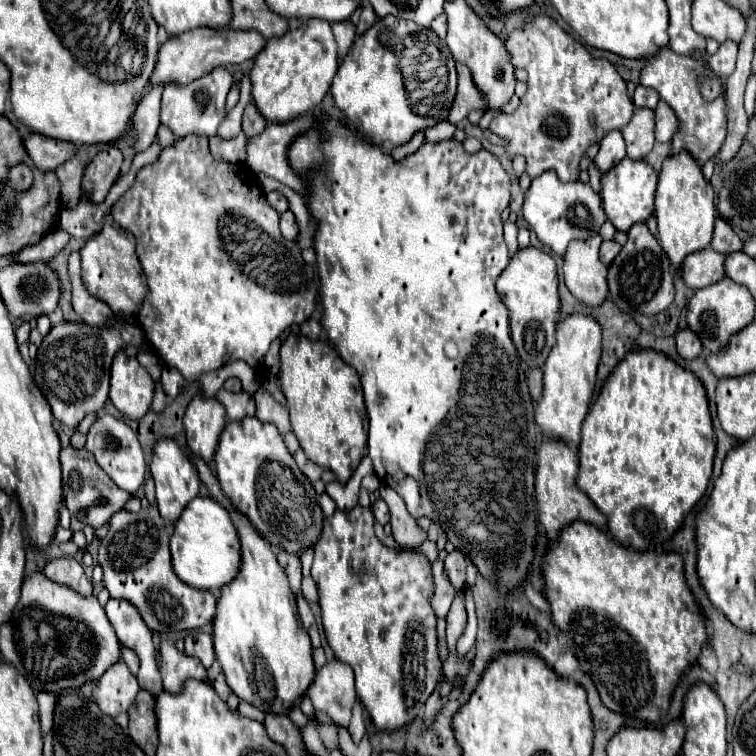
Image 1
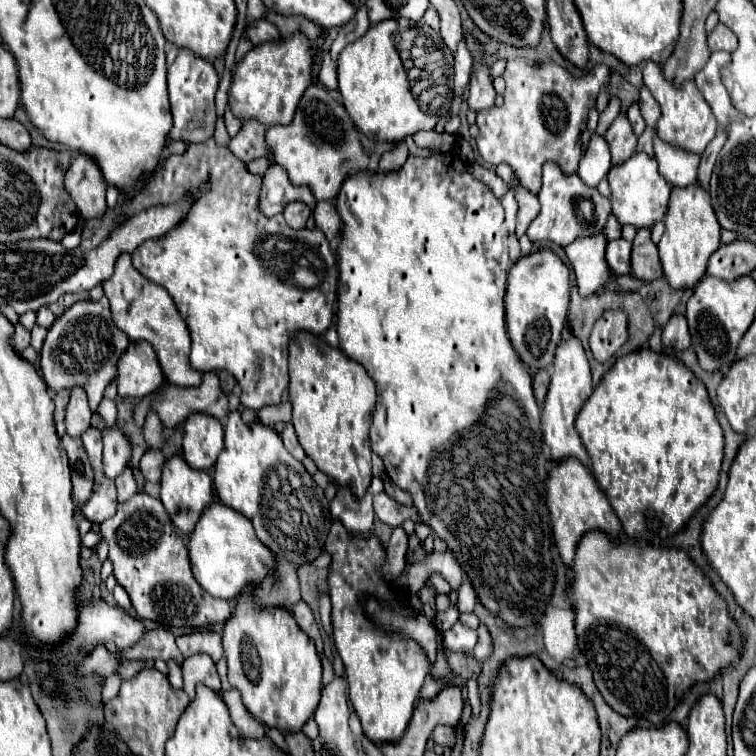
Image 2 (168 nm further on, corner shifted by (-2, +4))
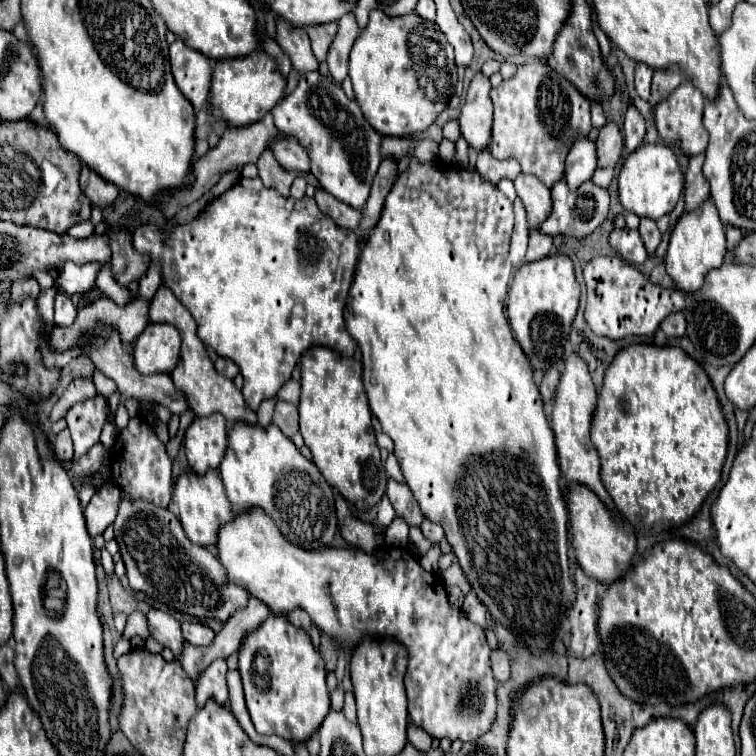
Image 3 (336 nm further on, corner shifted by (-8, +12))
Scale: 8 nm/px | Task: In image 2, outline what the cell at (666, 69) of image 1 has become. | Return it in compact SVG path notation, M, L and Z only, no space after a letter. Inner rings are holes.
M654 62L644 64L643 84L650 88L652 96L656 98L656 102L662 108L662 118L658 120L658 126L656 126L658 138L662 138L668 144L678 146L680 150L686 150L692 154L702 154L706 150L706 146L710 144L710 140L714 138L718 122L712 114L710 104L698 92L696 84L690 80L690 84L682 84L682 88L674 88L674 84L664 80L662 64L654 64Z

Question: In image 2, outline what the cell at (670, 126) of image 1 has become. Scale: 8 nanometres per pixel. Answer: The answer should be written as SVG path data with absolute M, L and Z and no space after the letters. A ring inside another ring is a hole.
M646 86L640 88L640 110L642 110L642 116L646 120L646 124L650 128L656 128L658 124L658 116L660 116L660 108L658 108L658 102L654 100L654 96L650 94L650 90Z

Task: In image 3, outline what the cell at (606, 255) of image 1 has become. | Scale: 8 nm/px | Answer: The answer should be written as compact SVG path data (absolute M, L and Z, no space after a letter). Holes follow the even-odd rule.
M628 228L614 230L610 236L610 244L618 252L618 256L628 264L642 264L648 258L648 252L640 240L638 230L628 230Z

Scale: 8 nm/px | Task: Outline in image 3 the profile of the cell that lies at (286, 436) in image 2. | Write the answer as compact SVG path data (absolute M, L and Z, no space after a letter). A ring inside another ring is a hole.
M276 400L276 408L274 408L274 416L272 422L282 428L282 432L286 436L292 436L298 432L298 406L284 402L284 400Z

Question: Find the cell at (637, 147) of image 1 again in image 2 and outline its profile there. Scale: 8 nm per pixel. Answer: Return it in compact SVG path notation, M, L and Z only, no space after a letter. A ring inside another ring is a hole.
M620 114L614 120L610 130L606 132L606 140L612 150L612 164L622 164L636 152L638 136L634 136L634 128L626 118L626 114Z

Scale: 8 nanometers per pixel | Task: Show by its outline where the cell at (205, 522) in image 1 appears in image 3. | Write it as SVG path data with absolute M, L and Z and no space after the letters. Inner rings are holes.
M254 508L250 512L244 512L244 514L238 514L230 524L222 526L220 532L218 532L218 560L222 562L222 566L228 570L228 578L230 582L242 586L250 596L262 600L270 610L272 614L288 614L292 612L294 608L302 608L304 612L308 612L308 616L312 618L312 622L322 630L322 634L326 634L330 640L334 640L336 644L348 648L348 650L354 650L356 646L360 646L360 642L364 640L364 636L370 636L370 638L392 638L396 640L398 644L402 644L406 650L408 650L408 668L406 668L406 694L408 694L408 714L410 714L410 722L424 728L432 738L450 738L450 740L460 740L460 742L476 742L484 732L488 732L496 720L496 682L494 682L494 676L492 676L492 668L490 668L490 646L486 642L486 634L484 630L470 622L466 618L466 614L458 608L454 608L450 602L448 602L448 592L444 588L444 582L440 578L440 574L434 574L434 572L426 572L416 554L410 550L410 548L400 548L400 546L384 546L384 548L378 548L376 552L372 554L366 554L362 548L324 548L324 550L304 550L304 548L296 548L294 544L290 544L288 540L284 540L284 536L280 534L280 530L276 528L276 524L266 516L266 512L262 512L260 508Z

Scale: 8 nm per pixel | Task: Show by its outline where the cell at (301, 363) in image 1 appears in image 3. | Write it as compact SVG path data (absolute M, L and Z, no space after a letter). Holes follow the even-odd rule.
M312 346L302 356L302 396L300 396L300 434L312 452L312 462L318 466L322 476L336 488L348 504L356 510L366 512L380 504L386 490L386 470L380 462L380 448L372 430L372 414L368 398L362 386L362 364L356 358L344 358L332 348Z

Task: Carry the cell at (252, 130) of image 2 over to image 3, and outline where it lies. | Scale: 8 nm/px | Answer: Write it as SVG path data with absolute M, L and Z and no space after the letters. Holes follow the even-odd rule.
M278 138L276 144L272 144L272 152L276 160L288 168L298 172L310 172L308 168L308 152L304 152L304 146L296 138Z

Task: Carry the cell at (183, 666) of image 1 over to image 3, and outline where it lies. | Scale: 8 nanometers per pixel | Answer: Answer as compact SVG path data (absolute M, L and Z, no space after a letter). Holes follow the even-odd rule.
M224 660L212 662L198 678L198 684L196 684L196 704L204 706L208 700L218 700L220 706L224 706L228 702L226 662Z

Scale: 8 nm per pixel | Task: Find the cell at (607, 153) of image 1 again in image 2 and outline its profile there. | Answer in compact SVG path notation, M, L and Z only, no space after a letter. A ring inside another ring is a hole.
M594 134L590 138L590 142L588 142L588 148L584 152L584 158L580 160L578 176L586 184L596 186L602 178L606 178L610 166L612 166L612 160L610 160L610 148L606 144L606 138Z

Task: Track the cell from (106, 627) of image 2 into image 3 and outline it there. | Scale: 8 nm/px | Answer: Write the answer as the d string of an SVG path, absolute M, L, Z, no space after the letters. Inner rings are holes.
M152 608L148 612L148 628L152 638L162 642L166 648L174 652L176 658L180 658L180 652L184 650L184 638L180 632L180 622L170 612Z

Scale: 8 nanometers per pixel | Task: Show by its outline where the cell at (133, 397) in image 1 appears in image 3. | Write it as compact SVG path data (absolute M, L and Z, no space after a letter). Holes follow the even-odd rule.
M148 324L134 346L134 364L142 374L170 374L180 358L180 334L170 324Z

